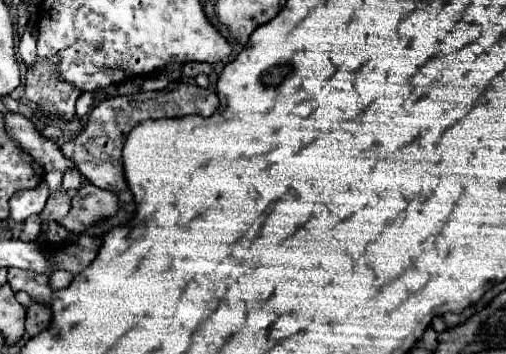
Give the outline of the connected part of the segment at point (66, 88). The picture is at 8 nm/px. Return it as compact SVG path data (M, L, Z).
M36 58L26 74L26 98L38 104L42 116L50 120L72 120L76 116L74 104L82 94L70 82L54 76L56 58Z

